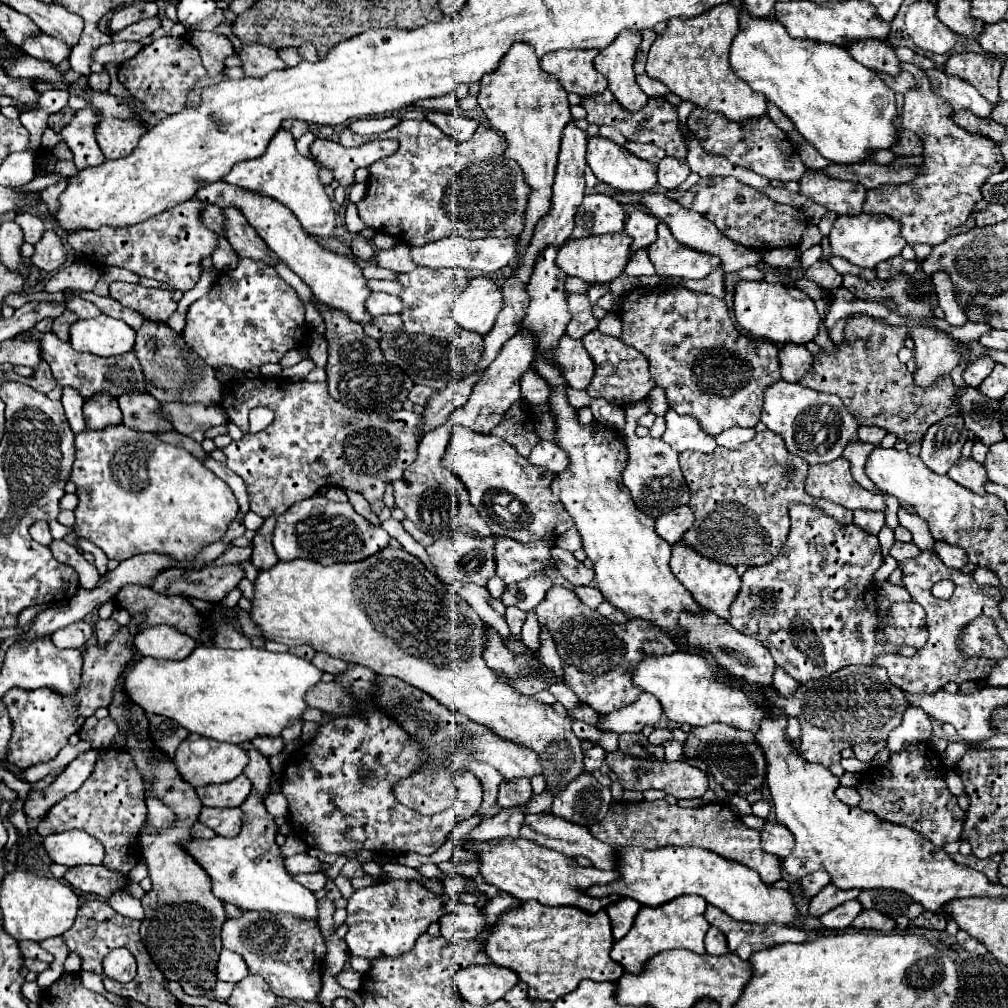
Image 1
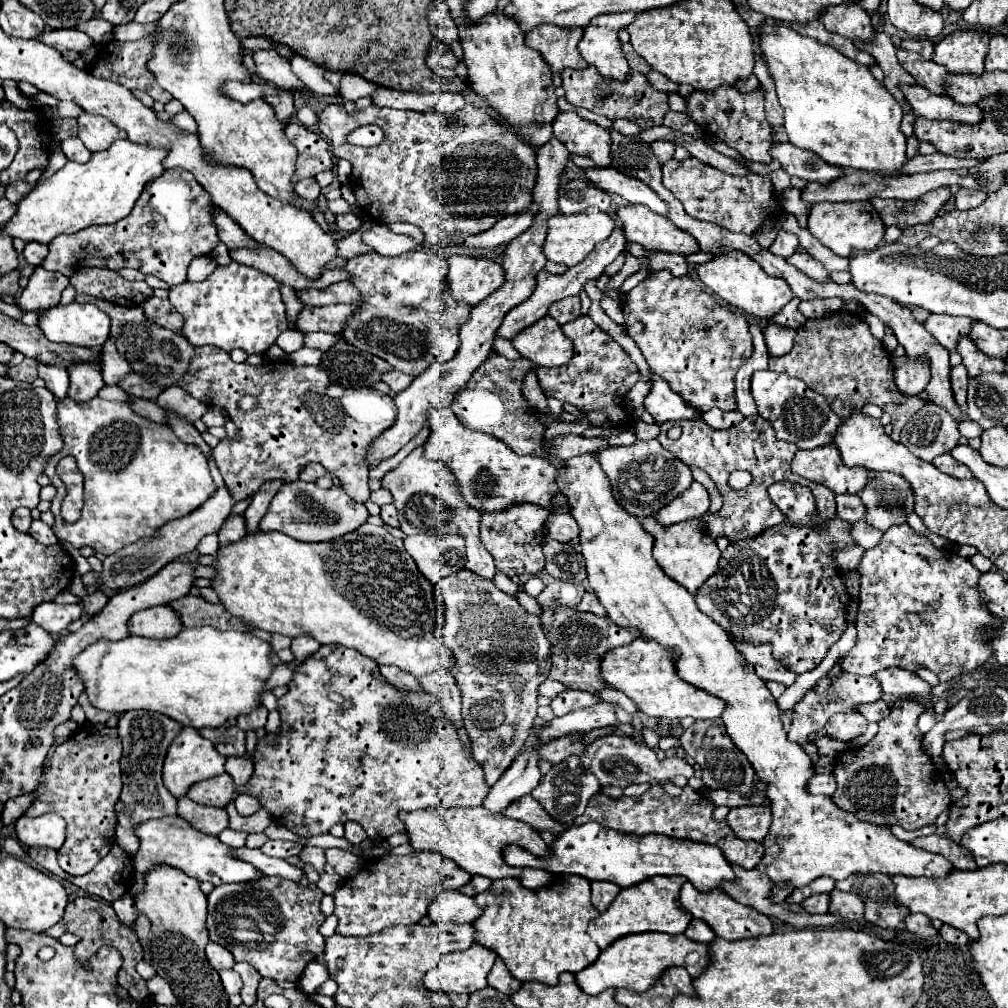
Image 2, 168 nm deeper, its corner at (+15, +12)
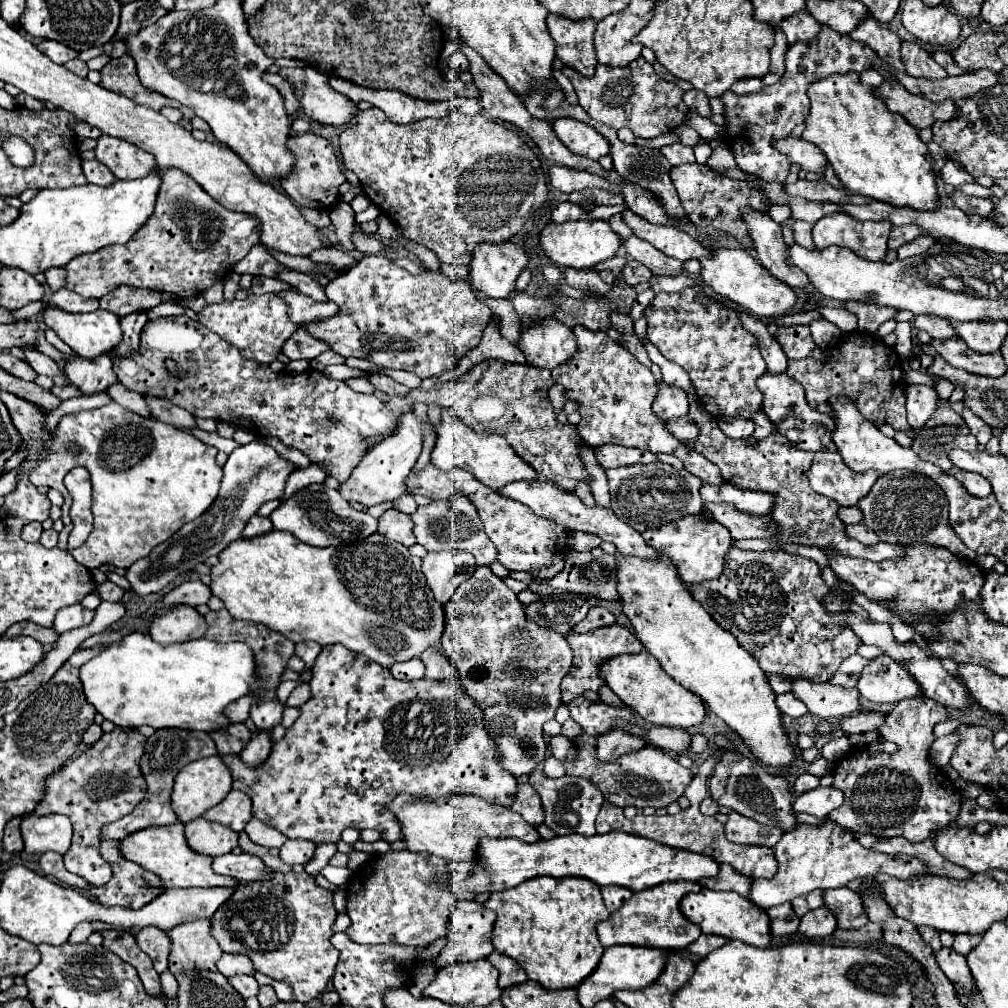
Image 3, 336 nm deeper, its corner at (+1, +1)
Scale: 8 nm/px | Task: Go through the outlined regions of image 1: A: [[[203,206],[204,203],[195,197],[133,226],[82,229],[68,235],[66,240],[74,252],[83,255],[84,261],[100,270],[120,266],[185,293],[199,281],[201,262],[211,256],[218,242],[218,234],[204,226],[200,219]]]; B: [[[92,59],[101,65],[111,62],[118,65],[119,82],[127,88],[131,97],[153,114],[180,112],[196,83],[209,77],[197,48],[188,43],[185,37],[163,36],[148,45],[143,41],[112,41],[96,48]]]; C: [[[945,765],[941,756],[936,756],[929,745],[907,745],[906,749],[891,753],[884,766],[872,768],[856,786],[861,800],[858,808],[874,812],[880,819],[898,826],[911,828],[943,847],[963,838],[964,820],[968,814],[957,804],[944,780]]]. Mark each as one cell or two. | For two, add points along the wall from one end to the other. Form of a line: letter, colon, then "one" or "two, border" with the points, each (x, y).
A: one
B: two, border (145, 44), (137, 54), (118, 65)
C: one

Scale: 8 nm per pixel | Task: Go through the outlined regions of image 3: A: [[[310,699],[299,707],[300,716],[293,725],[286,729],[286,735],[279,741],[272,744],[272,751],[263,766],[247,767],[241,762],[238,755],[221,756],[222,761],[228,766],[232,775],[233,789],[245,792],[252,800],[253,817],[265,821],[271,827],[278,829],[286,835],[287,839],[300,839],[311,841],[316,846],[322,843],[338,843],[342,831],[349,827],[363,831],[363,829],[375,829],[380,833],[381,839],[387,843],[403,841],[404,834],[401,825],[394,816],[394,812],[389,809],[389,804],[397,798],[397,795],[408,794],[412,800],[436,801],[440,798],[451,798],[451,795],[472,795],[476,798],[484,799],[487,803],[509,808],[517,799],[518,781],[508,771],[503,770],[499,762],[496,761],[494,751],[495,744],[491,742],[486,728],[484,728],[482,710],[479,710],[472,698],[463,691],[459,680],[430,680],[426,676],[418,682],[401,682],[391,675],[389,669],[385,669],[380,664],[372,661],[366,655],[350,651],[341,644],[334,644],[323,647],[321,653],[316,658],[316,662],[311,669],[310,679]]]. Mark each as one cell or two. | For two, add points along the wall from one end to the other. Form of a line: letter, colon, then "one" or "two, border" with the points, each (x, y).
A: one

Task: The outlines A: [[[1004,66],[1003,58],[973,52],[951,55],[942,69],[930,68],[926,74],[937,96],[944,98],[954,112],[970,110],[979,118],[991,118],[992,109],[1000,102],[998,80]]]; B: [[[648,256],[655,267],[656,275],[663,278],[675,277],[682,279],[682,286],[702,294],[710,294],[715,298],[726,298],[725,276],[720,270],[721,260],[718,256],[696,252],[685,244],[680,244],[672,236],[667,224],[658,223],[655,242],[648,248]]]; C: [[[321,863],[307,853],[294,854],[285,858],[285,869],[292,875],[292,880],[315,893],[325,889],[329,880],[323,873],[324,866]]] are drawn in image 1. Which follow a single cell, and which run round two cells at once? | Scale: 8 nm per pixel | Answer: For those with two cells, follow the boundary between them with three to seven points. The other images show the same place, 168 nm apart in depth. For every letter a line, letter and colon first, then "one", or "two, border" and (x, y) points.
A: two, border (941, 69), (949, 75), (956, 75), (970, 83), (994, 105)
B: two, border (719, 269), (717, 268), (701, 278), (682, 279)
C: two, border (322, 871), (298, 873), (292, 876)

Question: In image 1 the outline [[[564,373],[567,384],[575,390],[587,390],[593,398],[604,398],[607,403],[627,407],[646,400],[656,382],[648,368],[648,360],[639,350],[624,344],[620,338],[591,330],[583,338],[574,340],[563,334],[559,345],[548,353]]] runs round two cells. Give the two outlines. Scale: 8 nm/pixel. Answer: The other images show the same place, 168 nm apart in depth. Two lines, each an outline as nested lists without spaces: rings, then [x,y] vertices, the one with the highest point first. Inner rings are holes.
[[[597,329],[588,332],[581,340],[596,366],[591,384],[587,388],[591,397],[602,397],[607,400],[607,403],[620,407],[627,407],[640,400],[648,399],[651,390],[656,388],[656,382],[649,371],[647,357],[632,346],[624,344],[620,338],[606,336]]]
[[[563,334],[559,345],[548,353],[548,357],[555,360],[571,388],[587,390],[596,366],[581,339],[574,340],[567,334]]]

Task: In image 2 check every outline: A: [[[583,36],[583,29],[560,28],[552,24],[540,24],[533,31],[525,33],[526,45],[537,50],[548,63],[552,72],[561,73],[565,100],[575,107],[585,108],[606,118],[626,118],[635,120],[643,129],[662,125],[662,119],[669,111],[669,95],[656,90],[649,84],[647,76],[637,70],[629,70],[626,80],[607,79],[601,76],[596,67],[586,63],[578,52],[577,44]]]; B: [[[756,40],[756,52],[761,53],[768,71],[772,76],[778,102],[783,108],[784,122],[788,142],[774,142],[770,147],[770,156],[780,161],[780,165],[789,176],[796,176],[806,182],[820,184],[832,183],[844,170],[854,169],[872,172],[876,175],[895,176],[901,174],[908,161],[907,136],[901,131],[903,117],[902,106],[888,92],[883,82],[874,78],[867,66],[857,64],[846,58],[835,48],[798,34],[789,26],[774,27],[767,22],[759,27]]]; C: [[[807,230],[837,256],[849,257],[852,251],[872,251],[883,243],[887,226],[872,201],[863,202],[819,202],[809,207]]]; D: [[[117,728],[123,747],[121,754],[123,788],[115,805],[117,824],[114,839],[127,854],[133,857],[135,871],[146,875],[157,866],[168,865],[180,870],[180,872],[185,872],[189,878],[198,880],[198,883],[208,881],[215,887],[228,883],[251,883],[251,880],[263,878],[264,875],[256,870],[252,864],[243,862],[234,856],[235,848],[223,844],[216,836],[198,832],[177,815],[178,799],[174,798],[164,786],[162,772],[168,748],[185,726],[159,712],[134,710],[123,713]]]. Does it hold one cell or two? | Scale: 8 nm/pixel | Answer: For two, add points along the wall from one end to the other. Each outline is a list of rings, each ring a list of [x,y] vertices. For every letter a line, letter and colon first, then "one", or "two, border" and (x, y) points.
A: two, border (588, 64), (582, 68), (567, 67), (562, 73)
B: two, border (789, 141), (797, 147), (813, 151), (833, 166), (844, 169)
C: one
D: two, border (176, 815), (150, 818), (140, 822), (133, 829), (133, 833), (138, 840), (134, 857)

